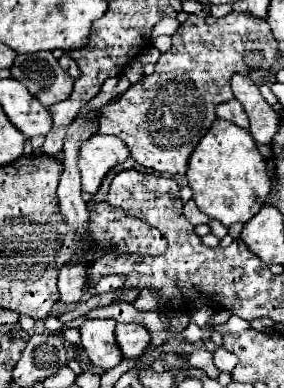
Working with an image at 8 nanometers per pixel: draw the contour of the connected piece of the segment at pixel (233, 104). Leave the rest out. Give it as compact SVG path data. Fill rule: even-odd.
M229 99L227 103L219 103L219 107L215 109L217 117L221 119L227 119L231 123L237 123L239 127L249 127L249 121L247 121L247 113L243 111L241 103L237 103L235 99Z

